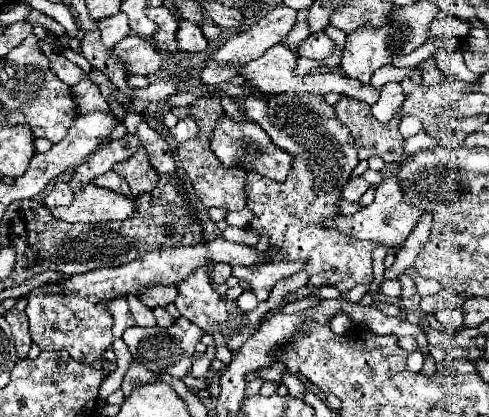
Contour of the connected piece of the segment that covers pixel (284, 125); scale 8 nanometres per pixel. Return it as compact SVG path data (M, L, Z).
M246 83L246 91L240 99L246 119L262 125L272 143L294 157L294 165L282 183L246 169L246 199L248 209L254 213L250 229L270 239L270 263L304 261L302 271L310 277L308 287L332 285L340 293L346 293L358 283L370 283L374 279L372 251L380 243L360 241L322 225L326 219L340 215L342 187L358 163L350 129L338 121L334 107L322 95L268 95L250 83Z

